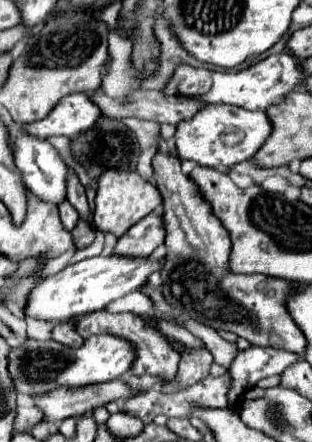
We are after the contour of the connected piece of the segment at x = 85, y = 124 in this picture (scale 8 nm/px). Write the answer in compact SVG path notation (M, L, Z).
M76 92L64 96L44 120L26 124L24 128L30 128L30 132L42 138L76 136L92 128L100 114L102 114L100 108L90 100L88 94Z

